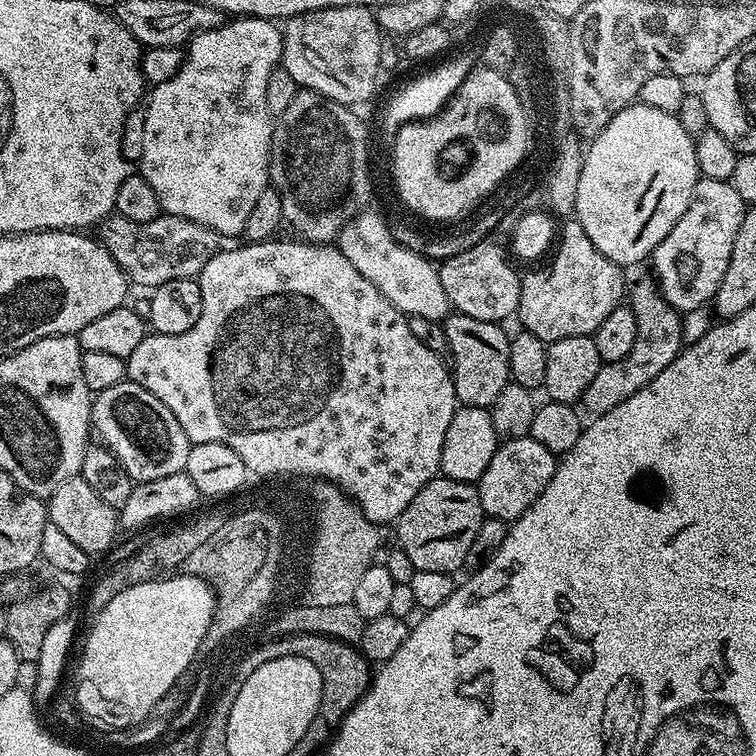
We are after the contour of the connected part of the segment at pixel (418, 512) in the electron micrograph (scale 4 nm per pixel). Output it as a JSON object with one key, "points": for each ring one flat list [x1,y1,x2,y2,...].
{"points":[[437,478,414,494,414,502,410,502,410,506,402,510,400,519,395,521,394,529,400,539,398,548,406,552,415,571,438,570,456,574,464,568,466,554,485,519,475,483]]}

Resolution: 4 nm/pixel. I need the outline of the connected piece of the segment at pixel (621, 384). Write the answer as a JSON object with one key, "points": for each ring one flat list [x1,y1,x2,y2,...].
{"points":[[655,279,640,280,633,288,631,285,626,292,626,303,634,310,634,318,638,321,638,338,626,358,609,364,601,363,598,374,594,374,590,386,586,386,582,404,594,416,609,412,619,402,626,402,630,394,638,394,638,390,650,386,650,382,654,382,654,378,658,378,658,374,662,374,662,370,666,370,666,366,674,362,684,344,681,313,670,306,670,302,666,302]]}

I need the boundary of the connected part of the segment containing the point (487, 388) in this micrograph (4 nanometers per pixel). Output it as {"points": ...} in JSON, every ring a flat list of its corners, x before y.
{"points":[[457,311,444,317,442,327,450,353,452,379,456,382,457,401,467,407,491,407,494,398,498,398,498,394,502,394,502,390,510,382,509,333,504,333,500,324,482,322,478,318,470,318]]}

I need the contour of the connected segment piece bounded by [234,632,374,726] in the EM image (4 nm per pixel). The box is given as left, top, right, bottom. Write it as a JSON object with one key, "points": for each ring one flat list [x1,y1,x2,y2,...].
{"points":[[305,632,301,636,282,635,277,639,269,640,267,644,255,647,244,661,239,663,240,672,234,678,235,683,239,685,246,682,246,678,250,678,250,674,254,674,254,670,258,670,258,666,262,666,265,662,287,656,306,658,306,662,314,662,314,666,318,666,318,674,322,674,319,719,324,720,330,726,338,726,344,721,346,714,350,714,352,707,363,698,368,692,369,684,372,683,373,669,357,645,347,644,329,636,306,634]]}

